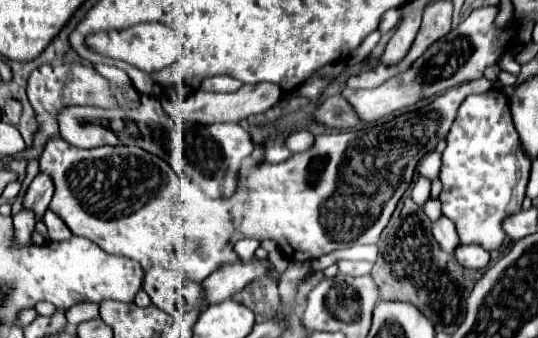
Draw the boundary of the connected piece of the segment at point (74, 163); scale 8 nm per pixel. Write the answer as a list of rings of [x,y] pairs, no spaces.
[[[483,76],[465,82],[437,96],[427,106],[415,112],[405,112],[393,120],[375,126],[365,126],[355,132],[317,136],[315,144],[307,152],[293,154],[291,160],[287,162],[281,164],[263,162],[263,164],[253,164],[249,168],[241,168],[237,192],[229,200],[209,200],[209,196],[205,196],[191,182],[189,188],[181,190],[179,176],[165,160],[133,146],[101,146],[101,148],[83,150],[67,144],[65,140],[61,140],[61,136],[55,136],[49,138],[43,146],[43,154],[39,156],[39,172],[49,172],[49,176],[53,176],[55,194],[49,204],[49,210],[55,212],[69,226],[73,234],[89,238],[109,254],[137,260],[143,270],[149,270],[153,266],[153,256],[149,256],[149,242],[147,242],[149,228],[153,226],[153,214],[183,216],[185,234],[199,242],[199,248],[195,240],[185,240],[183,246],[185,256],[193,252],[186,262],[185,273],[197,282],[207,278],[223,264],[239,262],[239,256],[233,254],[233,244],[237,244],[237,240],[245,237],[256,238],[260,242],[271,239],[281,246],[281,250],[285,250],[287,258],[309,262],[333,250],[349,248],[355,242],[377,244],[399,198],[405,194],[405,190],[413,180],[417,162],[425,154],[435,150],[439,138],[447,136],[461,102],[469,94],[481,94],[487,92],[489,88],[493,88],[493,80]]]

